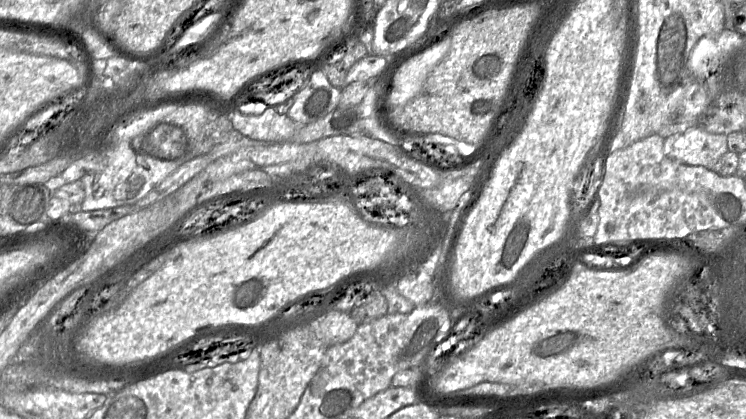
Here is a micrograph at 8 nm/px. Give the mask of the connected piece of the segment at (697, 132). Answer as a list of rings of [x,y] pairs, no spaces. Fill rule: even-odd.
[[[702,126],[665,138],[663,150],[671,159],[710,170],[729,151],[726,134],[709,133]]]

